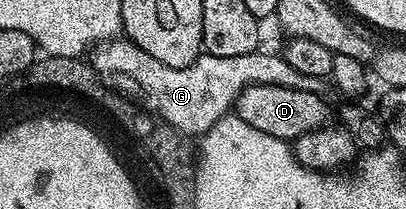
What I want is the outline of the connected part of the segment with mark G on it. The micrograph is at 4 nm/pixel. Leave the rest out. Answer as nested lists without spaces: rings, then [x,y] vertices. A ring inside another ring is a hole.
[[[117,37],[105,42],[104,55],[100,55],[100,67],[124,67],[132,79],[140,79],[148,91],[152,91],[157,102],[157,113],[170,119],[174,129],[191,137],[202,137],[207,131],[233,110],[242,89],[250,85],[282,85],[286,89],[323,92],[324,79],[298,73],[294,65],[284,60],[283,54],[271,55],[265,49],[242,53],[242,57],[214,57],[202,53],[194,62],[185,67],[162,65],[146,49],[138,49],[127,37]]]

